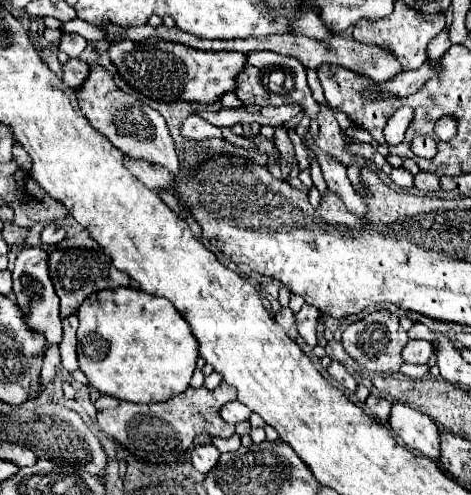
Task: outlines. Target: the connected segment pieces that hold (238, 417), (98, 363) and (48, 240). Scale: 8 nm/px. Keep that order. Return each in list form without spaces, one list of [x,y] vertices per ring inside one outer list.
[[[231,401],[227,403],[223,409],[221,409],[221,417],[227,421],[227,423],[241,423],[241,421],[247,421],[251,415],[251,409],[247,409],[243,403],[239,401]]]
[[[131,287],[103,289],[81,303],[77,317],[79,369],[103,395],[131,403],[161,403],[189,389],[199,341],[169,299]]]
[[[55,223],[45,225],[45,229],[41,233],[41,241],[45,245],[55,245],[55,243],[61,243],[63,239],[65,239],[65,229],[61,225],[55,225]]]

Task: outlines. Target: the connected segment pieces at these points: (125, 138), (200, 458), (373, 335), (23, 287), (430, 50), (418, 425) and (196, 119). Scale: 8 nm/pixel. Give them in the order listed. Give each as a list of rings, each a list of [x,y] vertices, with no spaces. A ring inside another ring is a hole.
[[[95,65],[91,67],[87,81],[83,83],[81,89],[77,89],[77,99],[79,99],[79,107],[83,115],[91,121],[91,125],[99,133],[103,133],[117,149],[121,149],[123,153],[135,159],[163,165],[171,175],[179,173],[177,153],[163,117],[151,107],[147,107],[145,103],[141,103],[139,99],[119,91],[111,75],[103,67],[95,67]]]
[[[201,445],[201,447],[193,449],[191,461],[193,461],[193,467],[205,475],[207,471],[211,471],[211,467],[215,467],[219,457],[221,457],[221,453],[217,451],[215,445]]]
[[[388,310],[375,311],[365,319],[349,325],[343,331],[343,347],[351,357],[363,365],[365,369],[373,373],[387,373],[387,371],[399,371],[401,367],[401,349],[409,341],[405,329],[399,325],[399,317],[389,313]]]
[[[21,247],[13,269],[13,291],[17,295],[17,305],[23,311],[23,319],[33,329],[47,337],[47,345],[61,343],[61,317],[59,317],[59,297],[53,289],[53,281],[47,271],[49,253],[43,247]]]
[[[441,31],[435,39],[431,39],[431,43],[427,45],[427,57],[429,59],[439,59],[443,57],[443,53],[451,47],[451,41],[449,41],[449,31]]]
[[[397,403],[391,409],[389,425],[409,449],[439,461],[439,427],[433,419],[403,403]]]
[[[189,115],[189,119],[181,125],[181,135],[185,135],[187,139],[209,139],[209,137],[219,137],[225,139],[221,129],[217,129],[215,125],[211,125],[209,121],[205,121],[199,115]]]

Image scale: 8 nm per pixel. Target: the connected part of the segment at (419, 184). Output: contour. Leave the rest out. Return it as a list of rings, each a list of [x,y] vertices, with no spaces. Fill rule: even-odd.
[[[419,171],[415,175],[415,189],[419,193],[437,193],[439,187],[439,177],[433,177],[429,171]]]

